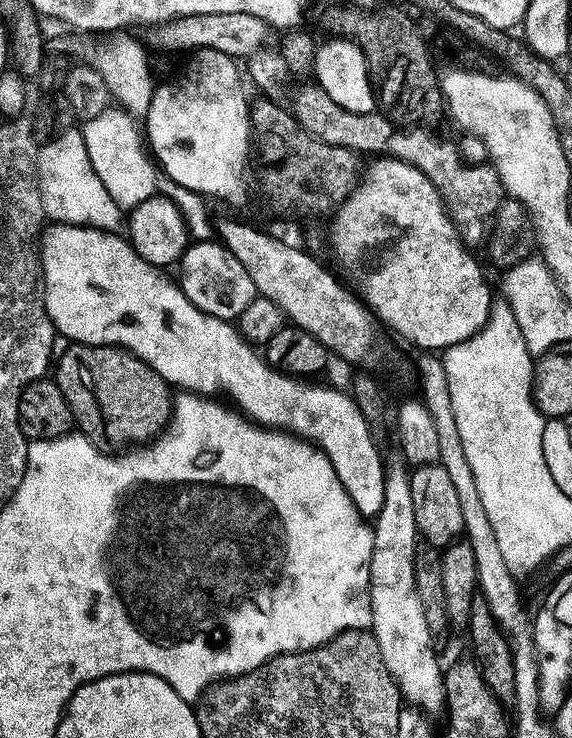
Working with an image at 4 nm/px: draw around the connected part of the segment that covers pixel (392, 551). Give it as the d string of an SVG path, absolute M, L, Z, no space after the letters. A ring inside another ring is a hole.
M400 454L386 464L384 474L384 505L374 520L376 549L372 555L372 626L378 646L382 646L382 658L386 658L386 670L392 677L409 705L425 714L443 713L448 702L444 689L445 669L440 669L436 657L437 645L426 626L426 614L416 589L416 554L418 533L414 518L414 497L410 495L410 468Z

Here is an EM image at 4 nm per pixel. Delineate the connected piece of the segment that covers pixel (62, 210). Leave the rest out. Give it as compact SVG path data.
M75 128L63 138L45 145L44 157L45 196L48 217L53 223L94 228L100 232L121 233L126 226L126 214L107 190L97 169L93 166L85 136Z

